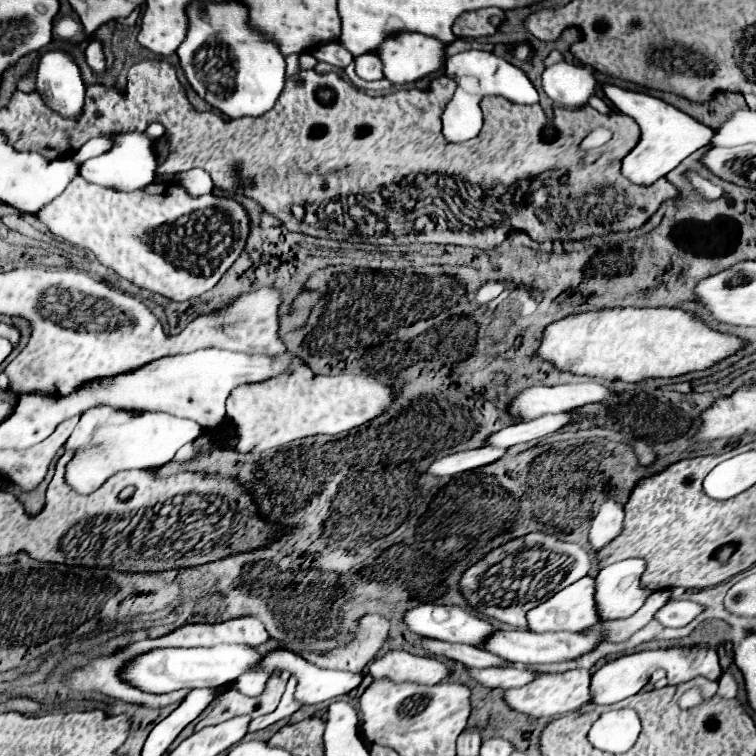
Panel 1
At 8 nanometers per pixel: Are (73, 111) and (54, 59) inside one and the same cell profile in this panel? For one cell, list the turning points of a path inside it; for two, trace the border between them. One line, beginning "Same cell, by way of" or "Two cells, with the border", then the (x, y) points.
Same cell, by way of (66, 85)

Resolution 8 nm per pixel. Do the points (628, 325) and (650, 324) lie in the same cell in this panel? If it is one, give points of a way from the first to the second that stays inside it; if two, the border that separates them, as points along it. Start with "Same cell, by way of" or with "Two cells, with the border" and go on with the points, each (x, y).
Same cell, by way of (638, 319)

